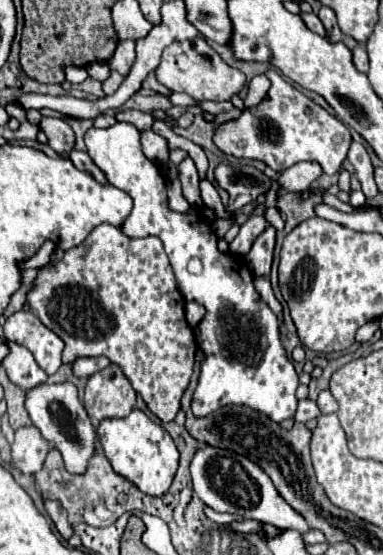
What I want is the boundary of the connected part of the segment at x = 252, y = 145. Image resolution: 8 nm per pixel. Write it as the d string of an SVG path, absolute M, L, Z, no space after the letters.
M269 69L265 75L271 81L269 99L249 107L239 119L221 125L215 131L215 145L225 153L241 159L259 159L275 171L285 171L299 161L317 161L323 173L333 175L341 169L347 149L351 145L349 129L323 107L313 103L301 91L291 87L277 71Z

